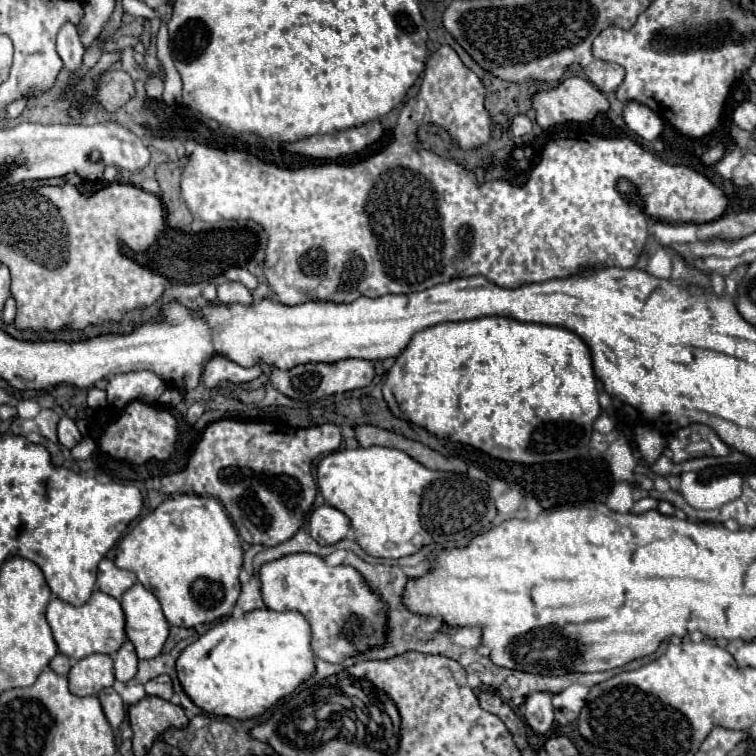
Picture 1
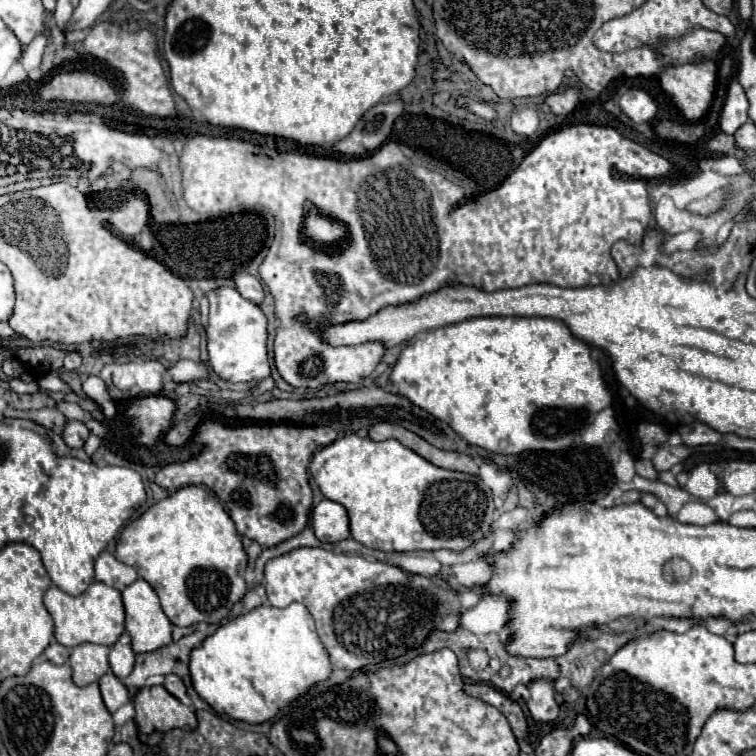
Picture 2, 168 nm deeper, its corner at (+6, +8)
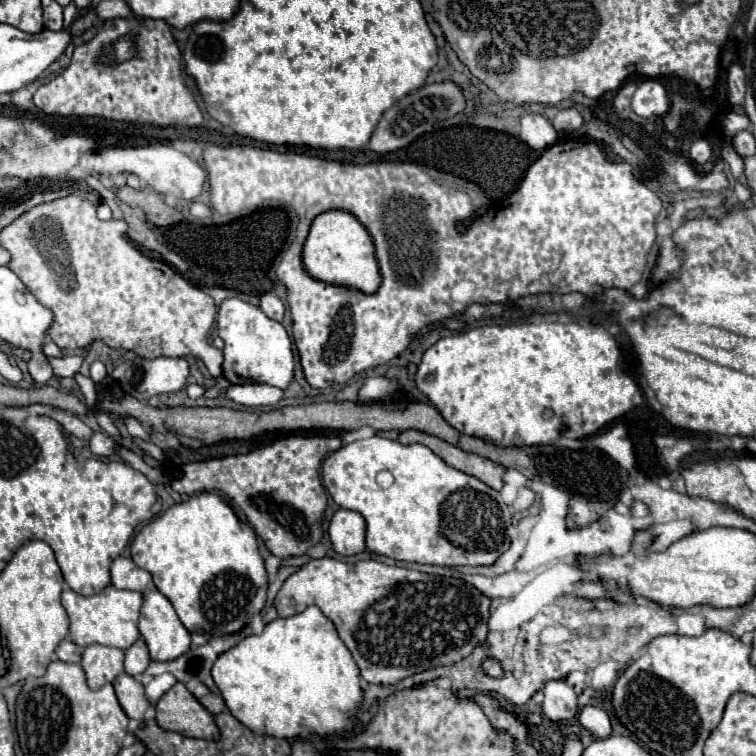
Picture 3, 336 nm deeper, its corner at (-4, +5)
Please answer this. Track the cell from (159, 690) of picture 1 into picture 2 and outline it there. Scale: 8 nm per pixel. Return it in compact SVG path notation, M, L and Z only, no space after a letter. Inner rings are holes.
M167 674L163 680L163 686L169 694L173 694L175 698L179 698L183 704L187 704L187 692L185 692L185 684L181 682L181 678L177 678L175 674Z

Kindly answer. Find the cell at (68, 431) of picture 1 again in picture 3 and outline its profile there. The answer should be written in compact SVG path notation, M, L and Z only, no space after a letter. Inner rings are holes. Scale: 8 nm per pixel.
M95 433L89 439L89 445L91 445L91 451L99 457L113 457L119 451L119 445L107 433Z

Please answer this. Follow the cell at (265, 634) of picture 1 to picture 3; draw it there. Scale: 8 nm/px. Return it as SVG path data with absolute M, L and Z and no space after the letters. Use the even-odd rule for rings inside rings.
M313 605L293 617L271 621L261 635L245 637L239 645L217 657L211 673L233 717L259 735L297 739L315 733L345 733L349 721L357 723L357 711L363 701L359 667L351 651L339 639L333 621Z

